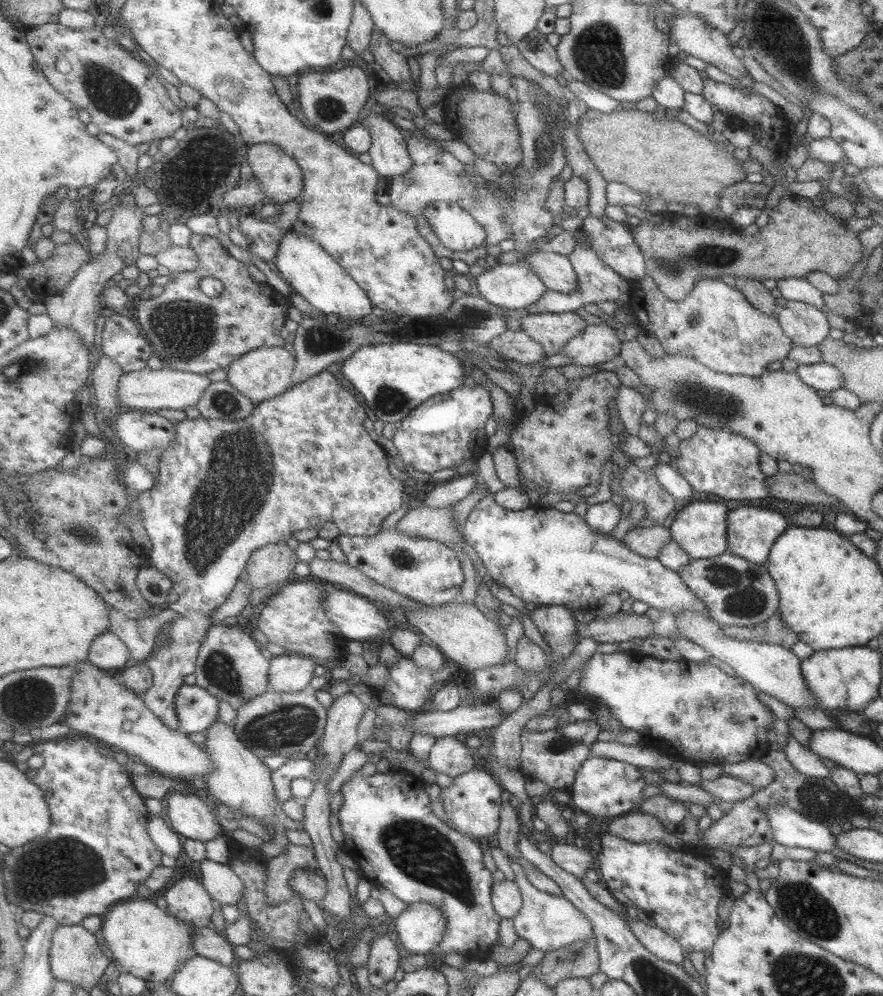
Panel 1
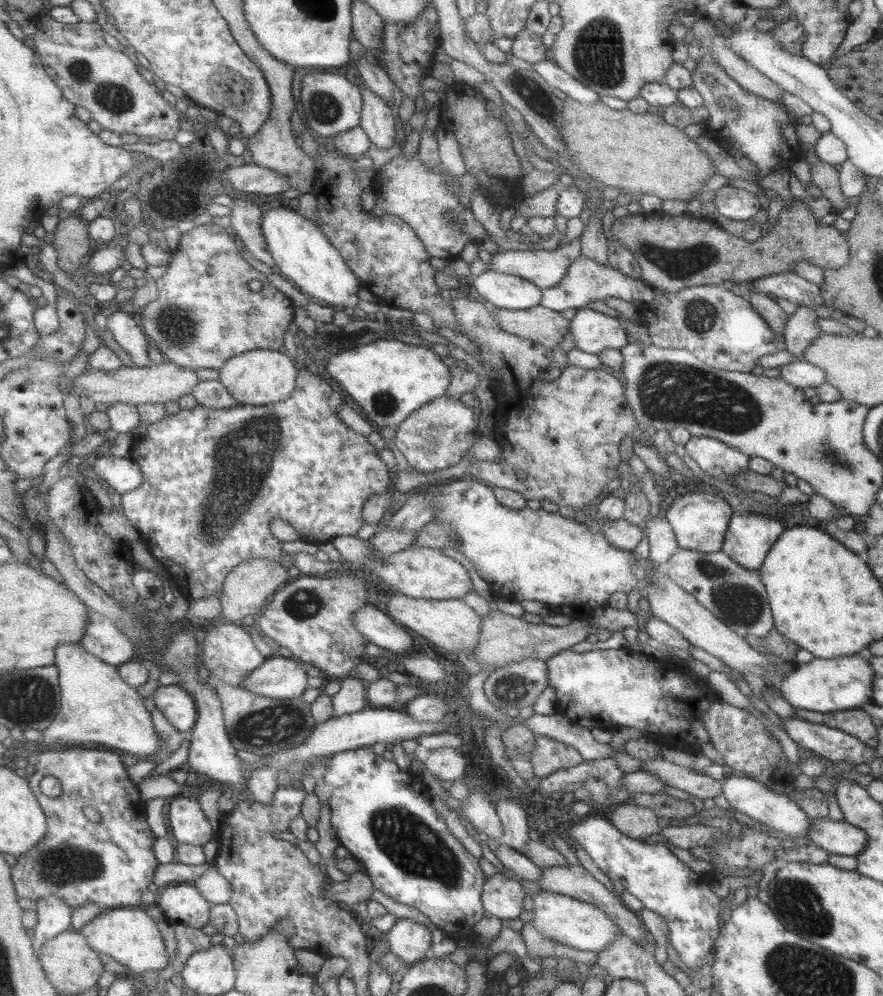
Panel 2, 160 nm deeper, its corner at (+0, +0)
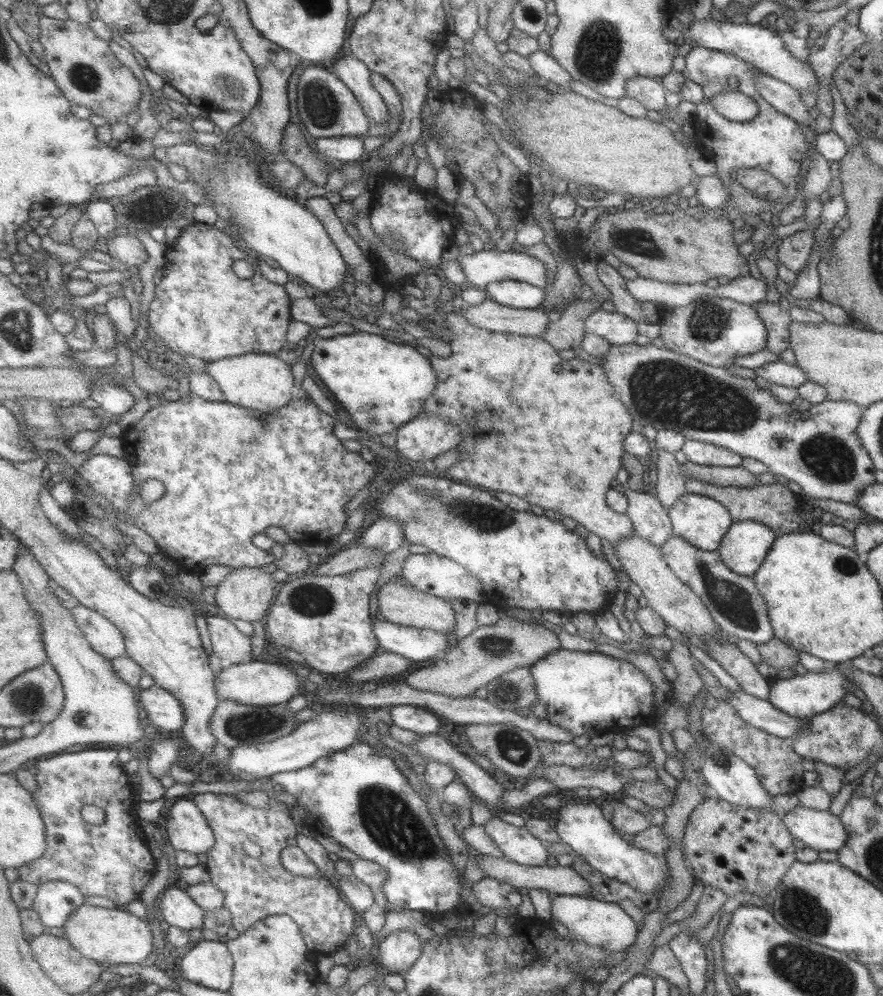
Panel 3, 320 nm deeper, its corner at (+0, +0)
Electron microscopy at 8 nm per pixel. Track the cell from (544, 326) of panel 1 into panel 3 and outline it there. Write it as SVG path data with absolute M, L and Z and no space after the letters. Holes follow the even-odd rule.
M489 298L477 306L461 306L458 311L477 328L491 332L541 337L549 328L549 314L543 308L519 309Z

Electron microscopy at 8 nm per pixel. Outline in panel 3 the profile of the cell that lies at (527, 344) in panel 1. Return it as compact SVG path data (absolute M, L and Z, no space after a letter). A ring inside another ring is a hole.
M453 312L448 317L448 323L454 332L454 339L450 343L452 354L444 361L432 359L439 384L426 400L422 412L450 418L450 422L454 422L463 435L463 444L456 449L461 458L446 475L455 481L477 485L494 493L510 492L543 509L557 511L562 516L574 519L583 528L593 532L600 539L607 540L612 546L635 533L630 517L610 509L605 494L609 490L609 482L615 478L621 466L623 440L631 431L632 415L624 407L603 369L581 358L561 358L558 350L542 336L498 333L477 328L477 325L471 324L459 312ZM503 424L511 424L511 432L515 432L515 438L521 440L492 440L499 436L505 438ZM519 432L537 432L537 440L527 442L525 438L529 436ZM503 446L509 446L513 452L517 452L519 448L521 456L497 456L497 452L503 452Z

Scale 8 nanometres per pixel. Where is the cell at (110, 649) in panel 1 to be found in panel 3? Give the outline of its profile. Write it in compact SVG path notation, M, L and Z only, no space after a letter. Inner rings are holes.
M80 603L72 608L72 613L96 652L111 660L127 656L125 636L112 620Z

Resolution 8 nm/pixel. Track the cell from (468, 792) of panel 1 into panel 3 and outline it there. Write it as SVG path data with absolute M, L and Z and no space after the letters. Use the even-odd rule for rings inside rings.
M496 817L485 827L507 860L534 867L547 864L548 844L535 836L526 826L513 826Z

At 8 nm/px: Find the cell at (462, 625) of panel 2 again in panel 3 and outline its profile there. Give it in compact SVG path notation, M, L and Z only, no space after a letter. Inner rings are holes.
M397 582L385 583L380 587L377 594L380 614L385 621L395 624L409 625L410 627L431 629L441 634L455 632L457 620L455 620L455 608L457 606L450 600L439 598L435 595L421 592L418 588Z

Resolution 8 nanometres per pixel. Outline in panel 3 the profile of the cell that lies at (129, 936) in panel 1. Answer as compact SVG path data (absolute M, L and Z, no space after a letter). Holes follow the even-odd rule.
M85 903L70 916L63 926L64 934L83 956L96 960L105 968L125 963L141 966L149 961L147 956L153 950L151 926L144 918L131 914L125 907L112 909Z

